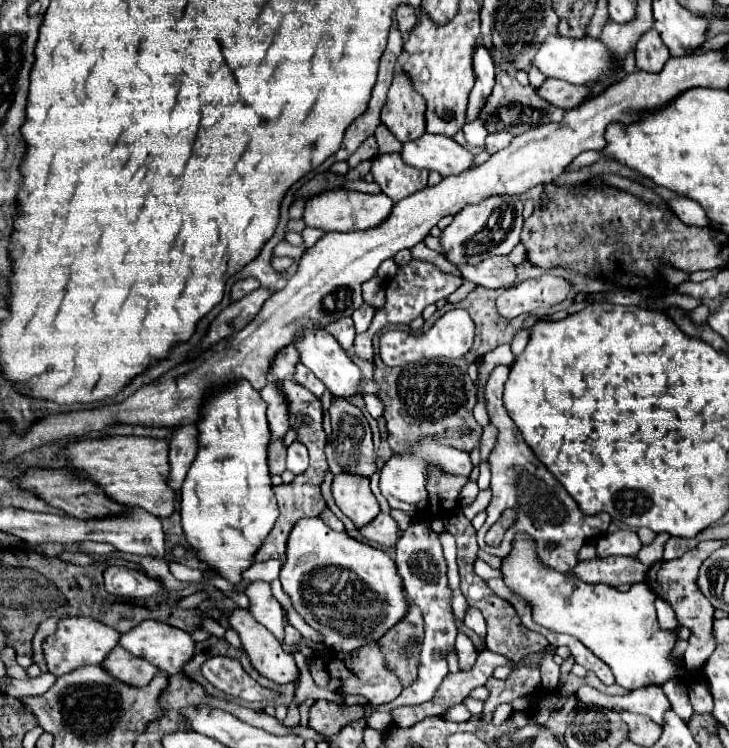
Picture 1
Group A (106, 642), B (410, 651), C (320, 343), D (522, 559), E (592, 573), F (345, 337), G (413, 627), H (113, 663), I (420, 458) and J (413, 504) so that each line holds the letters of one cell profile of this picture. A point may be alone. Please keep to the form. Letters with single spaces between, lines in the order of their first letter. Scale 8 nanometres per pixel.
A
B G
C
D
E
F
H
I J

